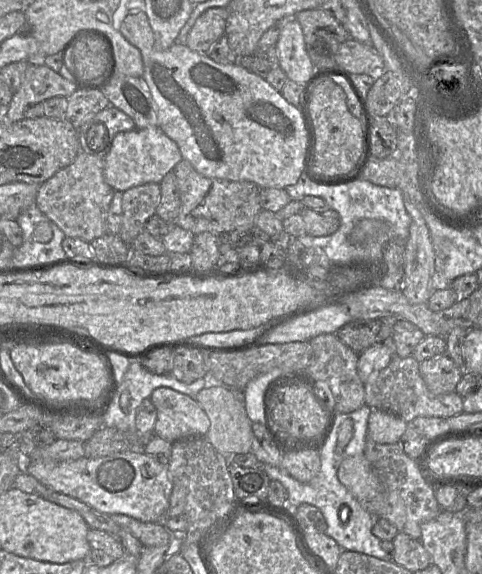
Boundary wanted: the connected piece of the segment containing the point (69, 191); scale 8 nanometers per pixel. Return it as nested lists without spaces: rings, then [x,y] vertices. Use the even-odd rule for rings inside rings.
[[[81,151],[70,165],[39,186],[36,205],[66,237],[90,243],[108,233],[106,220],[115,190],[104,179],[103,159]]]

